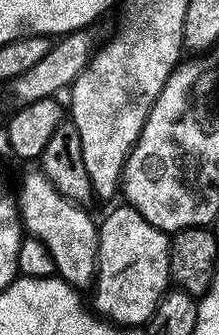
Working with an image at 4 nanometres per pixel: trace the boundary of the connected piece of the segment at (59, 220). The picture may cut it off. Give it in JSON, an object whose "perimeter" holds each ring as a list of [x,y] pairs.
{"perimeter":[[[42,171],[27,172],[17,188],[19,218],[28,237],[40,240],[53,254],[53,262],[59,279],[76,290],[90,285],[95,278],[99,258],[99,229],[96,221],[91,221],[88,209],[82,204],[74,204],[61,195],[43,176]]]}

